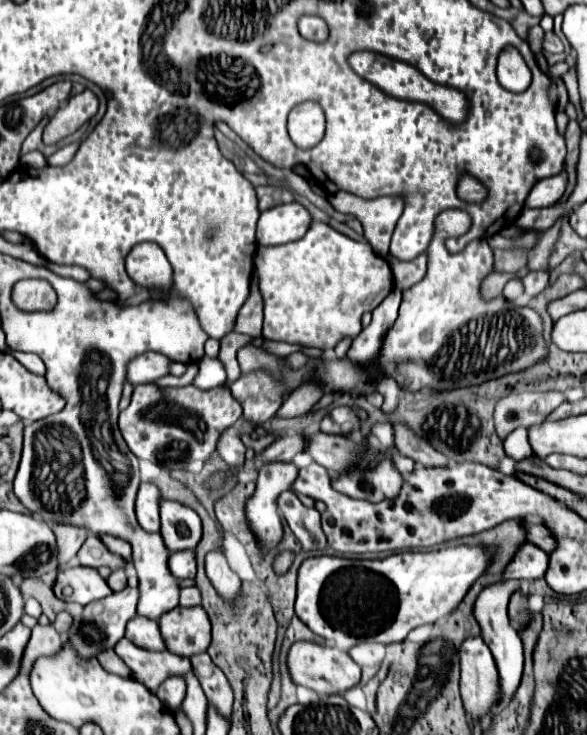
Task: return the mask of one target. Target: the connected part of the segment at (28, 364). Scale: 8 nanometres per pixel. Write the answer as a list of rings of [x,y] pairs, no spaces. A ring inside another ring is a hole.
[[[14,351],[12,353],[28,371],[32,371],[32,373],[36,373],[36,375],[44,375],[46,373],[46,367],[44,367],[44,363],[42,363],[42,359],[38,357],[38,355],[34,355],[34,353],[18,353],[18,351]]]

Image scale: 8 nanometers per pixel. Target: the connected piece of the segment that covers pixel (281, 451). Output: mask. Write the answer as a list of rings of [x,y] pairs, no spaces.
[[[294,433],[294,435],[284,435],[276,443],[272,443],[260,457],[256,457],[256,463],[272,463],[272,461],[292,461],[294,455],[306,451],[306,435],[304,433]]]

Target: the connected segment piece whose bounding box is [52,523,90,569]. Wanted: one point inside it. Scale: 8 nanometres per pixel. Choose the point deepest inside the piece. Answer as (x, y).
(70, 538)

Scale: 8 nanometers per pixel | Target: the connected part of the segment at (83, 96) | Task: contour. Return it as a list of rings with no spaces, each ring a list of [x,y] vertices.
[[[90,89],[70,97],[68,103],[62,105],[44,127],[44,143],[56,145],[60,139],[72,135],[88,119],[92,119],[96,111],[98,111],[98,99]]]

